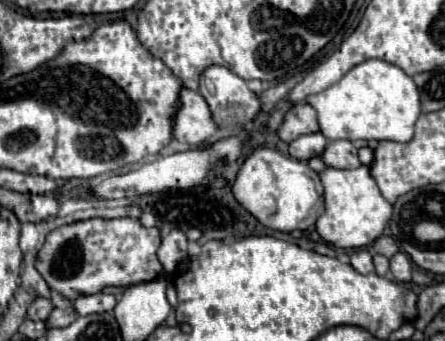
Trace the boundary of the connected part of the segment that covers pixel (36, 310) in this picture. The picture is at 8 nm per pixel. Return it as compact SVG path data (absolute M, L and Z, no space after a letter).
M36 297L32 301L32 305L28 307L28 319L32 319L32 321L46 321L52 309L54 309L52 301L42 299L42 297Z

